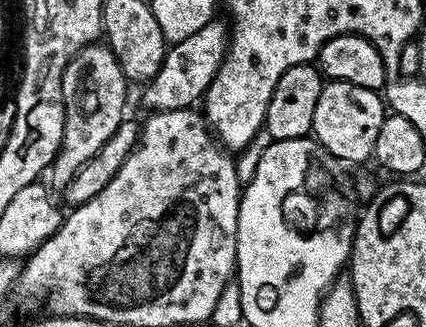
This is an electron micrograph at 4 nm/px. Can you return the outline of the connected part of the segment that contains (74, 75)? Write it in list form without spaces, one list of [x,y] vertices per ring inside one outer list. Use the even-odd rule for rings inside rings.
[[[107,43],[87,44],[64,67],[62,74],[62,98],[64,100],[64,137],[60,153],[51,166],[50,177],[60,190],[67,189],[68,184],[76,177],[76,172],[98,150],[102,150],[105,142],[118,130],[118,126],[126,118],[124,103],[128,100],[130,82],[124,76],[122,66],[118,66],[118,58],[114,58],[112,49]]]

